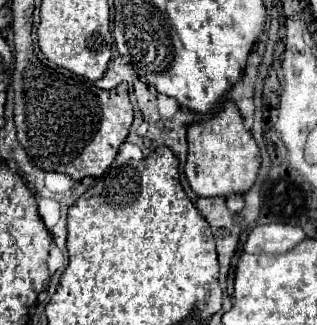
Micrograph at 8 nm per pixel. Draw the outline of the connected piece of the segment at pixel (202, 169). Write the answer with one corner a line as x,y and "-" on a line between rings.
226,102
210,120
196,122
188,128
188,160
184,172
198,196
228,198
230,194
246,194
256,182
260,164
260,148
244,128
242,116
232,102

